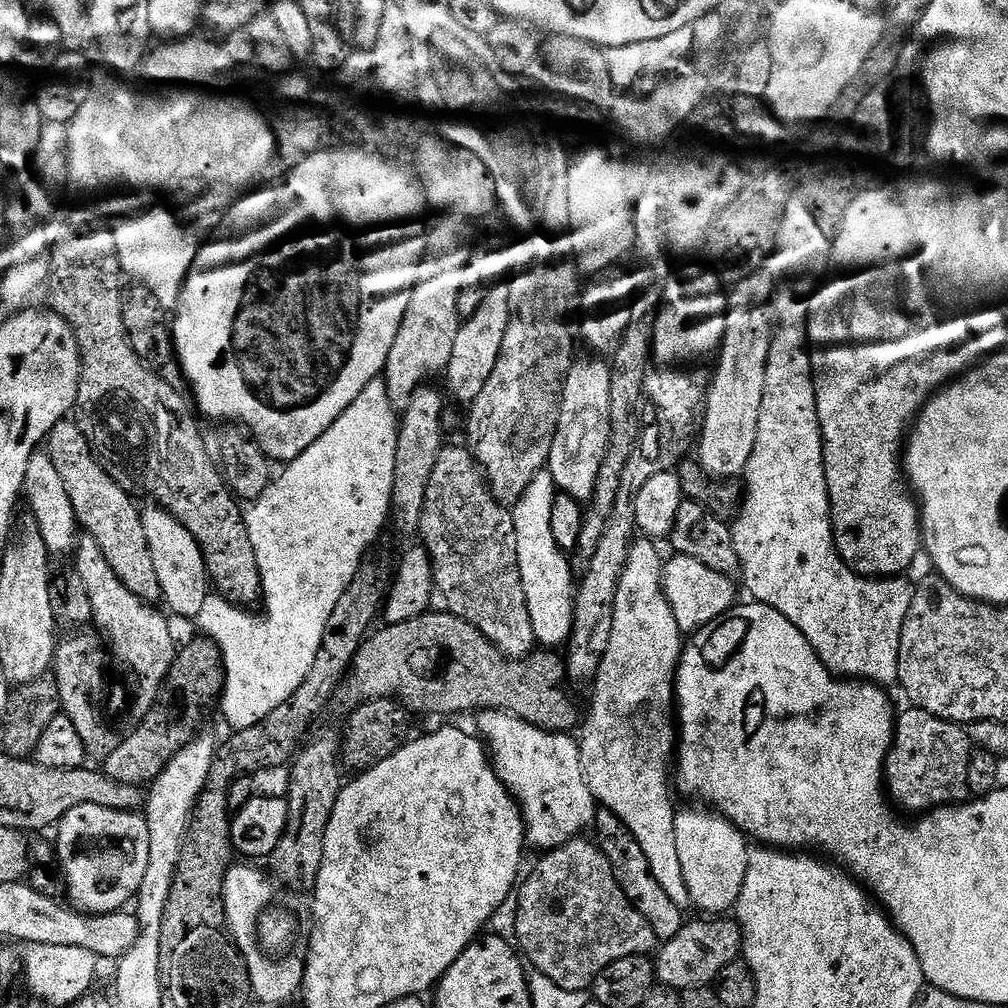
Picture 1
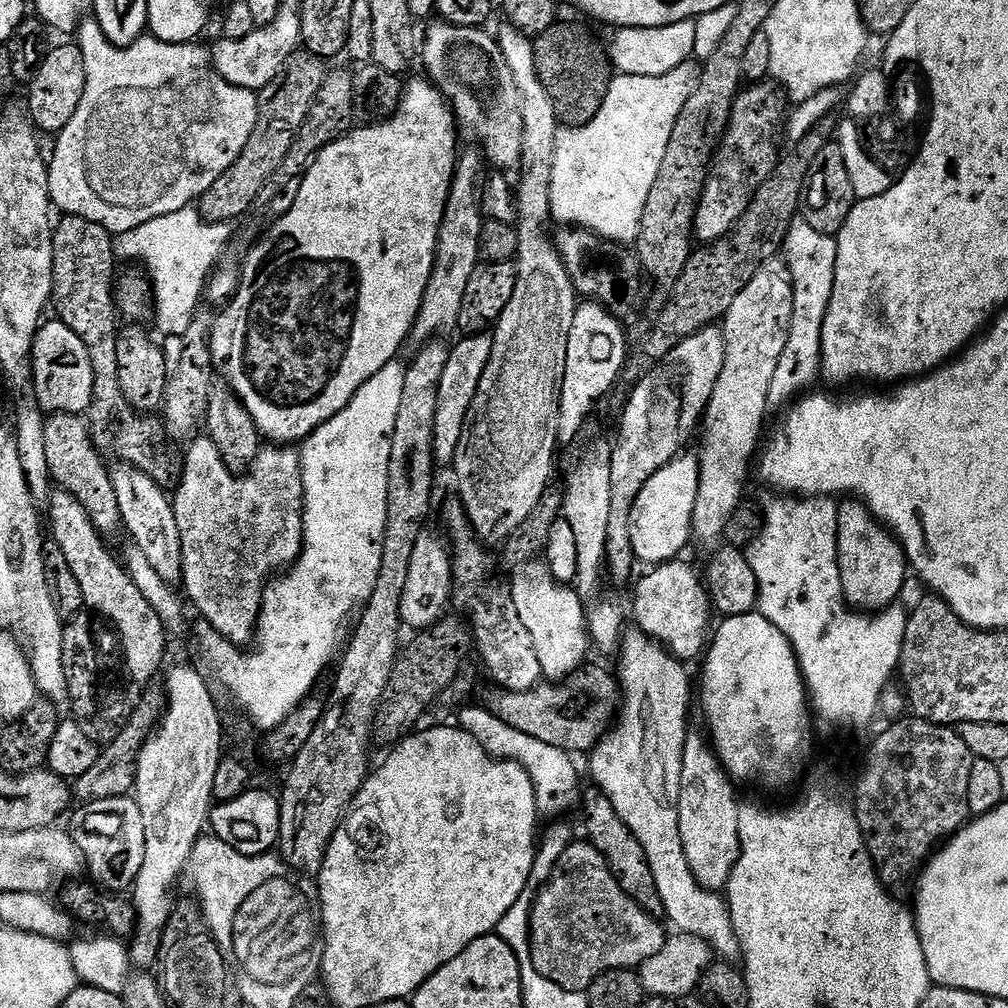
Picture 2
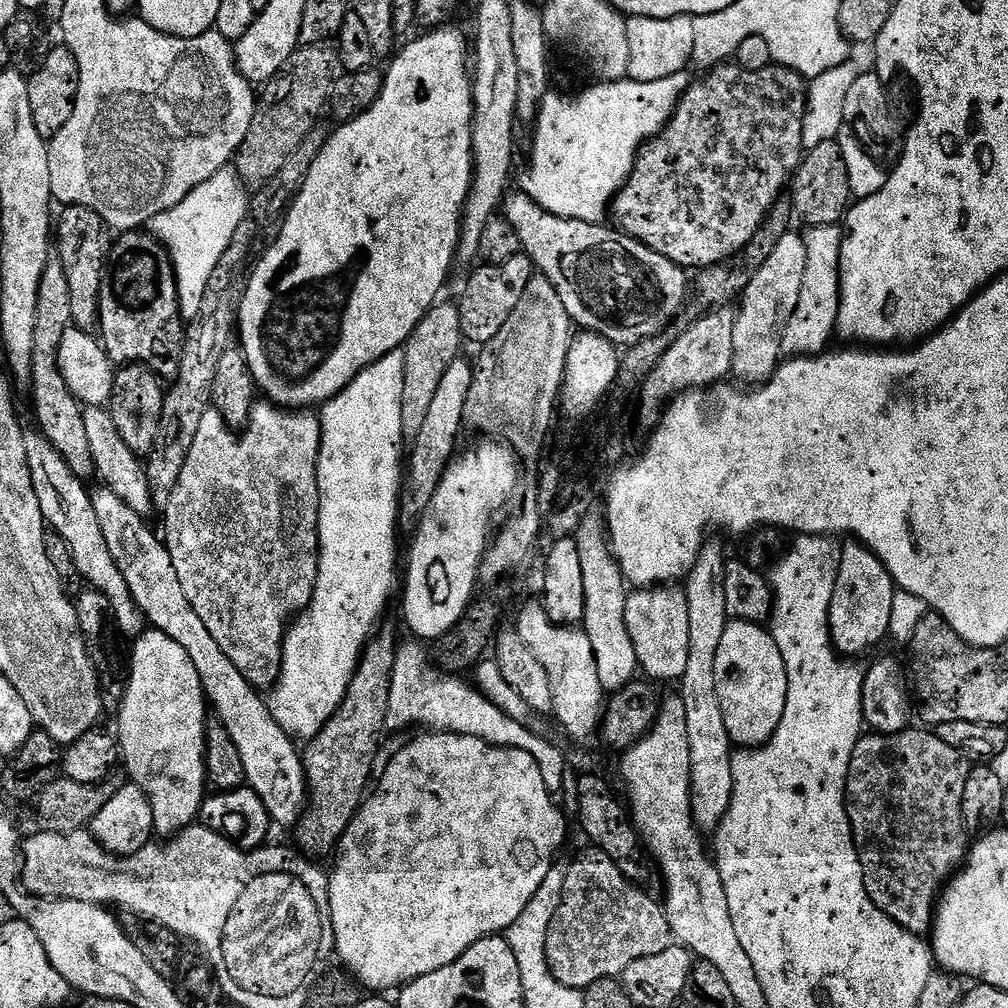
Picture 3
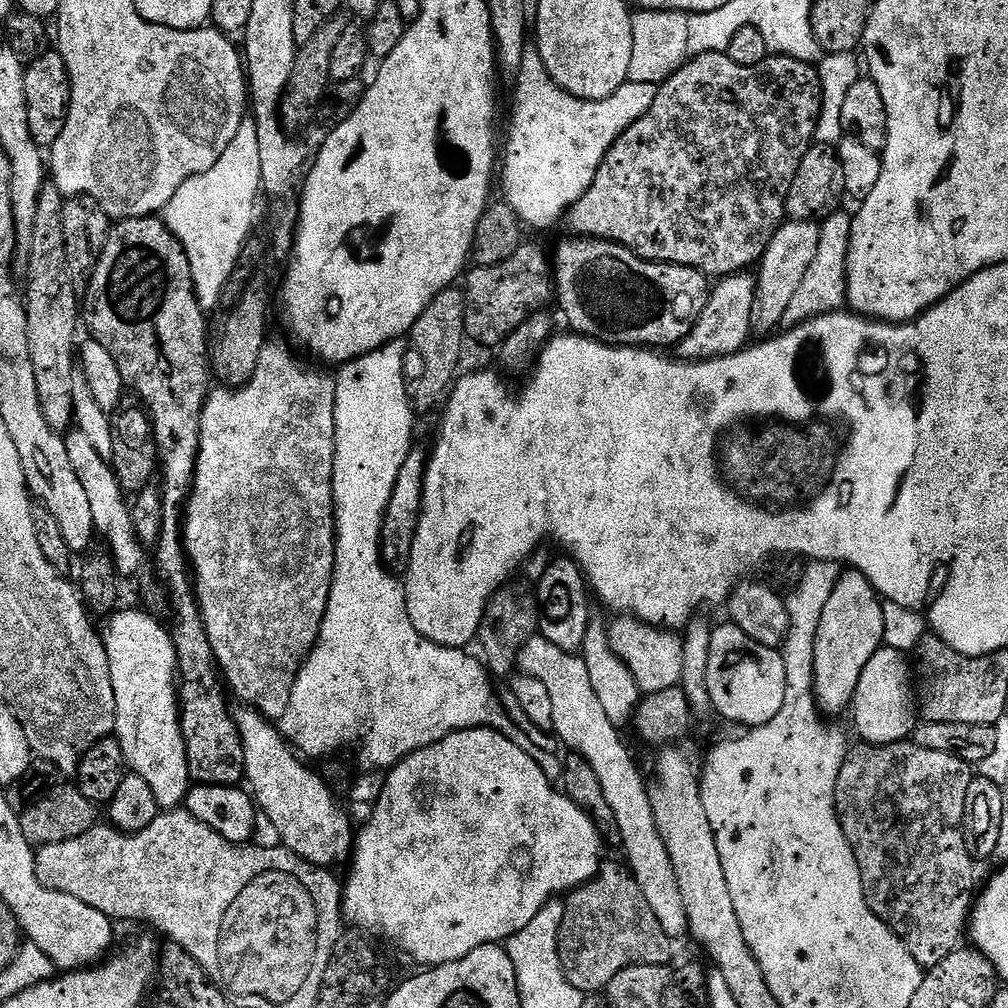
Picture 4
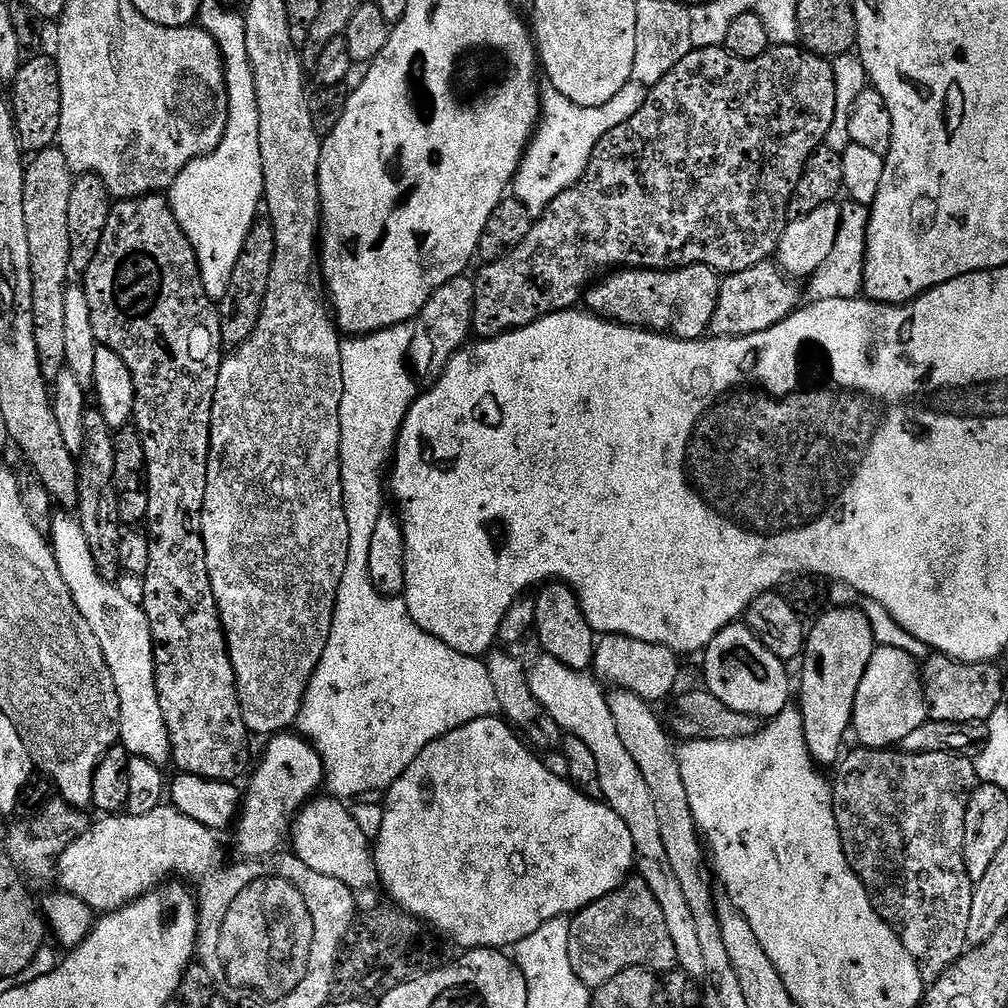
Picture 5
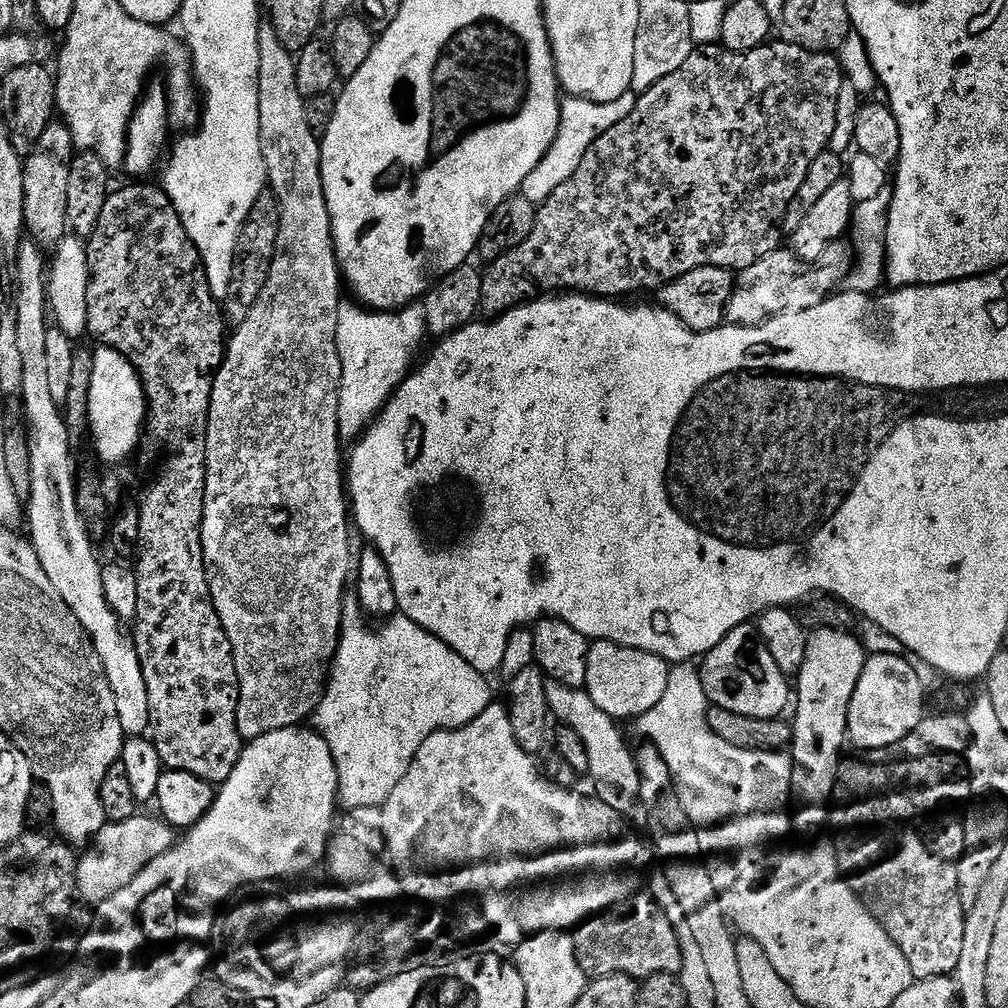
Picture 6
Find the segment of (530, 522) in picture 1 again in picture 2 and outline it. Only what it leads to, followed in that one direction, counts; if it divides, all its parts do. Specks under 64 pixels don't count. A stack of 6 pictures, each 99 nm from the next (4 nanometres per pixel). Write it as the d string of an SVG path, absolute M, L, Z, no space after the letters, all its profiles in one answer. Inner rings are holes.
M533 562L513 576L516 577L510 581L510 587L514 610L518 610L518 618L522 618L526 630L530 630L538 662L544 671L543 679L548 682L567 681L587 661L584 659L588 656L588 648L590 652L585 601L575 587L558 583L547 563Z

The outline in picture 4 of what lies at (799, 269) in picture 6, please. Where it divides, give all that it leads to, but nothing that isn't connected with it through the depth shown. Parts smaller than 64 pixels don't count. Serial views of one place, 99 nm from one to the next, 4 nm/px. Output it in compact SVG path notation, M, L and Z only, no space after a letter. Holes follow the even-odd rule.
M736 273L719 279L708 295L706 308L702 310L691 332L677 345L677 355L683 360L712 360L740 352L748 343L754 326L756 307L756 282L749 273Z

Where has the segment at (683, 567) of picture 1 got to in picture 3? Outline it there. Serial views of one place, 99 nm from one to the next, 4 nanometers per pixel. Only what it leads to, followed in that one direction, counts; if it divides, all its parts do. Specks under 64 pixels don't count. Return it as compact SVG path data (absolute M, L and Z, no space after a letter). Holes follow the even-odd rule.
M653 586L629 591L626 598L626 630L630 632L630 642L634 642L639 671L645 677L653 676L648 677L653 681L680 681L686 671L686 654L690 654L690 610L683 587Z

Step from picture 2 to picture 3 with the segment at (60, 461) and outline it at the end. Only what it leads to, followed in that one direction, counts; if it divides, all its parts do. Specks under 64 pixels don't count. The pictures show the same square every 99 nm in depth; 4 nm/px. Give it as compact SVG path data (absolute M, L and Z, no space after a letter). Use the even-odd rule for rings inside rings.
M58 258L49 259L48 265L42 270L42 286L38 286L38 314L34 318L34 358L32 359L32 404L36 407L36 420L39 431L44 437L62 454L62 458L74 470L74 474L81 478L91 477L96 467L90 454L90 441L86 434L86 426L82 423L84 408L79 400L76 400L66 386L66 378L62 378L58 366L58 350L62 346L62 338L68 328L73 327L72 315L70 314L70 288L66 282L66 274L62 270L62 262Z

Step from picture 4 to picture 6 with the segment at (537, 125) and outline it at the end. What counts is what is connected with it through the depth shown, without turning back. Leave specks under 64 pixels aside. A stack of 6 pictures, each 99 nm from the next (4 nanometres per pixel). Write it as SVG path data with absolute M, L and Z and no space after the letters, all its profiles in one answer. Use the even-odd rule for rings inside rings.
M629 90L626 94L622 94L622 98L614 98L614 102L601 104L595 104L592 100L584 100L580 96L568 96L561 99L560 125L554 142L550 150L546 150L542 162L526 178L520 191L521 195L537 206L543 204L550 194L554 194L554 190L558 190L558 186L562 186L562 182L571 178L574 170L578 170L582 158L586 158L586 150L590 150L593 142L603 132L610 130L610 126L614 126L619 120L631 114L636 105L636 98L637 93Z

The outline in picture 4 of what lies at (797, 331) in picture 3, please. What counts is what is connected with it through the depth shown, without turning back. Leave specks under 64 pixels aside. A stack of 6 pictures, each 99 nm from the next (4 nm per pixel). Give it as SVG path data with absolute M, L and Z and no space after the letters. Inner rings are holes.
M837 210L822 223L818 252L810 267L806 270L803 284L798 286L794 299L789 303L789 309L783 315L782 326L785 329L795 328L815 316L839 311L847 301L847 260L849 239L852 236L852 219L844 210Z

